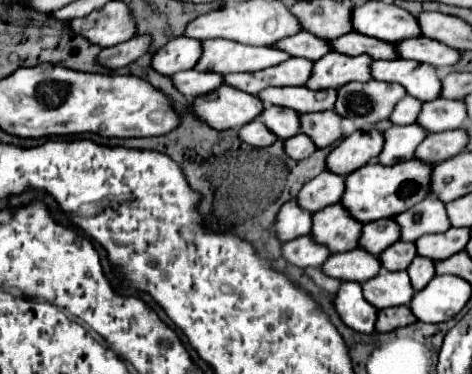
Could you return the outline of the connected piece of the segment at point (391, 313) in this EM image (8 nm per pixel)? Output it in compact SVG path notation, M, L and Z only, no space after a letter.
M406 305L382 309L382 311L378 311L376 333L388 333L388 331L394 331L398 327L412 325L412 323L416 323L416 317L412 315L412 311Z

